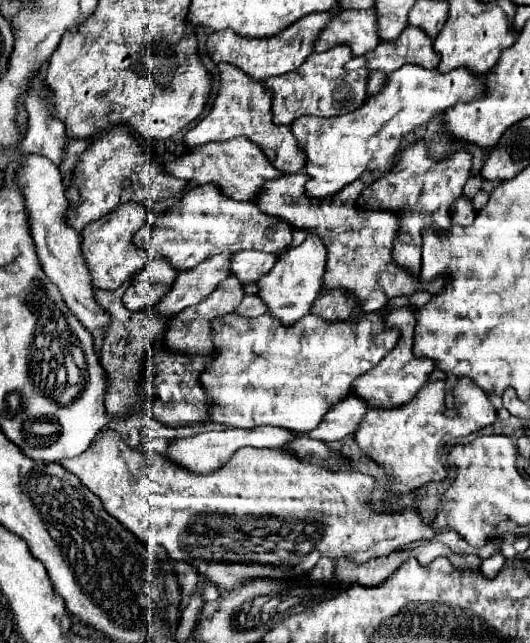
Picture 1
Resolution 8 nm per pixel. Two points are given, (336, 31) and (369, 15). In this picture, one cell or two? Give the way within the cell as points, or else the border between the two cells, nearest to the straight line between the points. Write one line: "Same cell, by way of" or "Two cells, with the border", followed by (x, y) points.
Same cell, by way of (354, 25)

